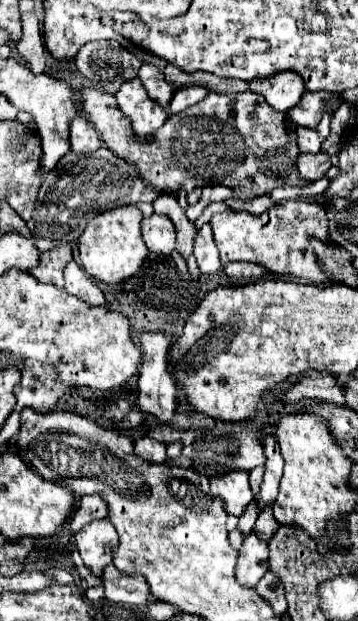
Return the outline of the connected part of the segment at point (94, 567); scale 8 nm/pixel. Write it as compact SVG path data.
M94 520L86 524L86 528L82 528L74 538L86 568L94 576L102 576L104 568L112 564L110 540L118 540L118 534L114 532L110 520Z

